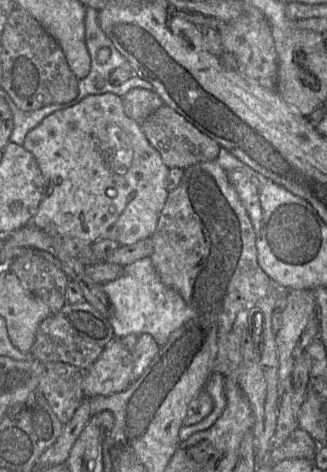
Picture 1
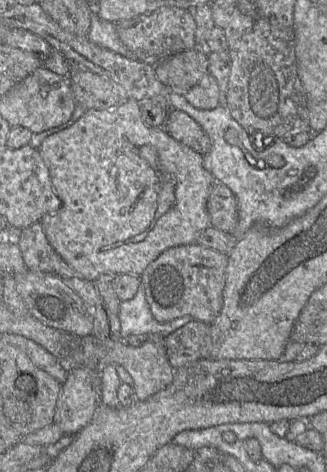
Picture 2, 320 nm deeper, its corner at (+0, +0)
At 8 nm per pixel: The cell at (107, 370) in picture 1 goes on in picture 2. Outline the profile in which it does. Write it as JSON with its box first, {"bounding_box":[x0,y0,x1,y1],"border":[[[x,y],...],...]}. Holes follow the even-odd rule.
{"bounding_box":[53,368,99,435],"border":[[[75,368],[68,371],[67,377],[61,386],[56,402],[53,424],[57,425],[64,435],[74,435],[83,428],[92,418],[99,403],[99,371],[90,368]]]}

